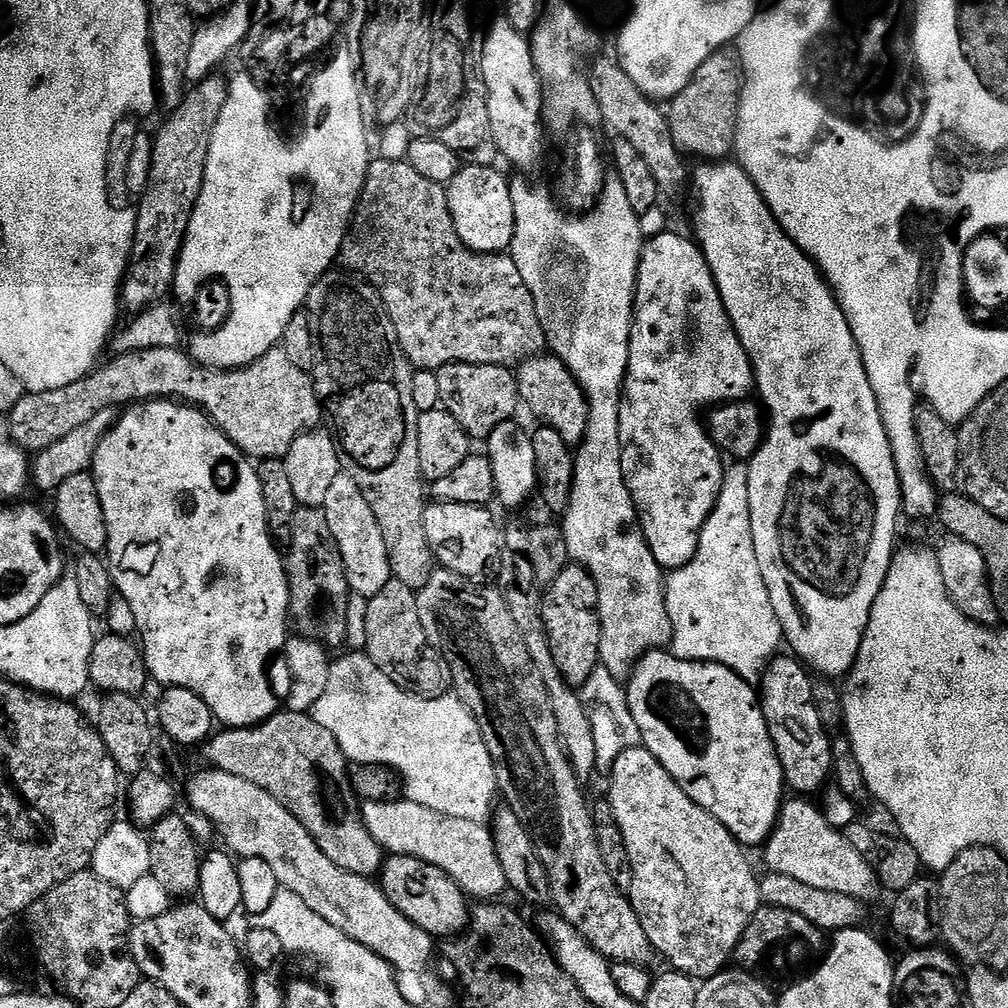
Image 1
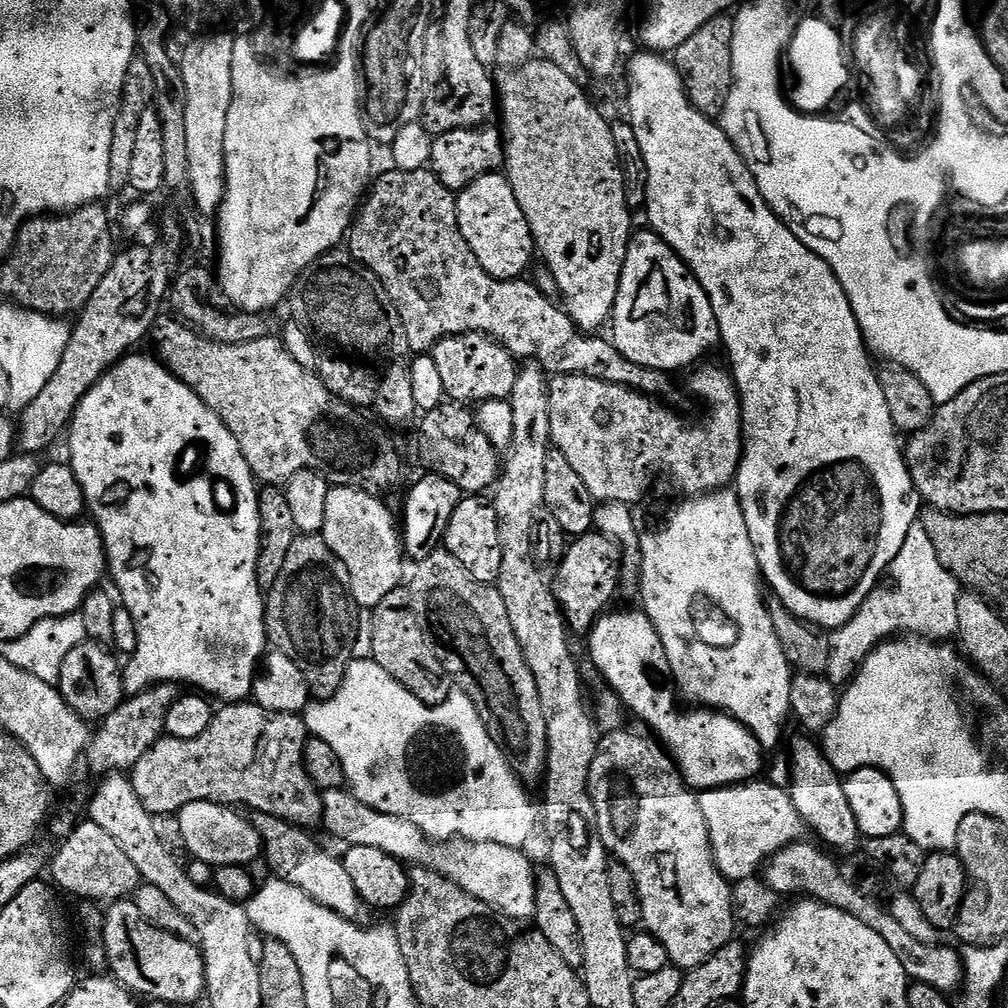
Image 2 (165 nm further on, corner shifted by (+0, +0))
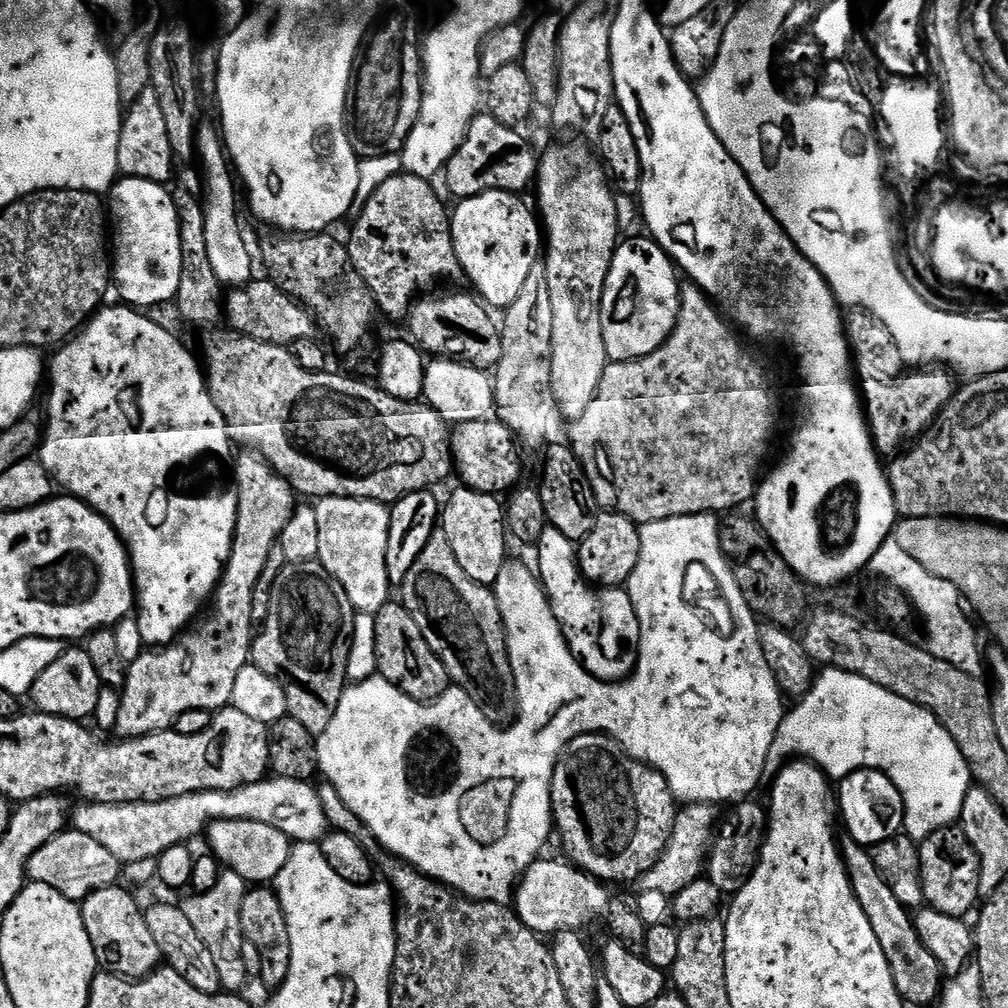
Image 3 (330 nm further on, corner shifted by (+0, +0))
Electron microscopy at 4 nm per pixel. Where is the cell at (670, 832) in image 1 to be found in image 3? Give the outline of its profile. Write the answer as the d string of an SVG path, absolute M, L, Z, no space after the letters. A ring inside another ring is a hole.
M607 734L574 738L556 759L552 775L555 835L564 843L563 855L601 882L639 881L664 853L677 811L678 801L664 775L628 755Z

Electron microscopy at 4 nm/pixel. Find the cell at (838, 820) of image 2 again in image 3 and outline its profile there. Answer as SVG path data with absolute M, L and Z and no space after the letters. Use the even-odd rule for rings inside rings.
M844 834L839 837L838 847L844 865L848 867L854 898L858 898L858 906L862 906L862 911L866 913L870 927L878 937L878 946L882 946L882 954L886 954L886 962L890 966L890 974L894 978L898 994L905 1005L932 1006L942 991L942 973L934 954L930 954L930 950L922 946L922 938L918 938L913 913L902 902L898 902L898 898L894 898L894 890L886 886L886 880L874 866L872 853L865 845L854 842L854 838Z

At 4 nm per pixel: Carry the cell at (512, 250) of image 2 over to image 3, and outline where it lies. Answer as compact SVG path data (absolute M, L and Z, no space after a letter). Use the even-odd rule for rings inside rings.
M483 192L459 201L450 212L454 250L463 275L476 287L475 295L492 310L512 305L526 283L530 266L542 256L541 221L520 199L515 192Z

